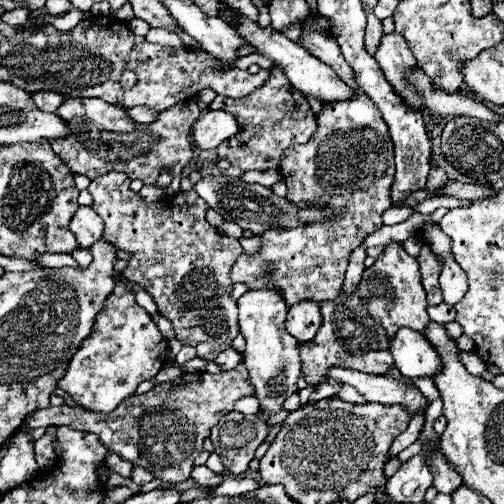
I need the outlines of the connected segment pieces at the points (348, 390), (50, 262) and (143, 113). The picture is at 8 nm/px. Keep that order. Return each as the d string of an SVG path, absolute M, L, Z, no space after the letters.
M340 383L340 389L336 395L344 401L350 401L350 403L364 403L364 397L360 393L356 393L356 389L352 389L350 385L344 385L344 383Z
M42 253L34 259L34 263L42 265L42 267L64 267L64 265L74 267L76 265L76 261L66 253Z
M136 106L133 108L123 108L124 111L128 114L129 117L132 117L134 121L147 125L148 123L151 123L156 119L156 115L158 115L158 112L152 108L146 107L146 106Z

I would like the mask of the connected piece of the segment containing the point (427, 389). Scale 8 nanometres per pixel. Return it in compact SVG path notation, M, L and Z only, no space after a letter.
M414 377L414 379L406 379L406 381L410 381L412 385L416 385L416 387L422 391L422 395L428 397L428 401L434 401L434 399L440 397L434 381L428 379L428 377Z

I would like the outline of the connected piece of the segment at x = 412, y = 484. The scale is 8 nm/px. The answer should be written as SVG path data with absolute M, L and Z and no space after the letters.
M414 455L388 479L384 491L396 503L416 503L424 499L426 489L432 485L432 475L428 475L428 465L422 455Z

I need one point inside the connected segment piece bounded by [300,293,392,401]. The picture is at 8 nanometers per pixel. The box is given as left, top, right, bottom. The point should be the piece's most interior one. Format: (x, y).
(348, 337)

